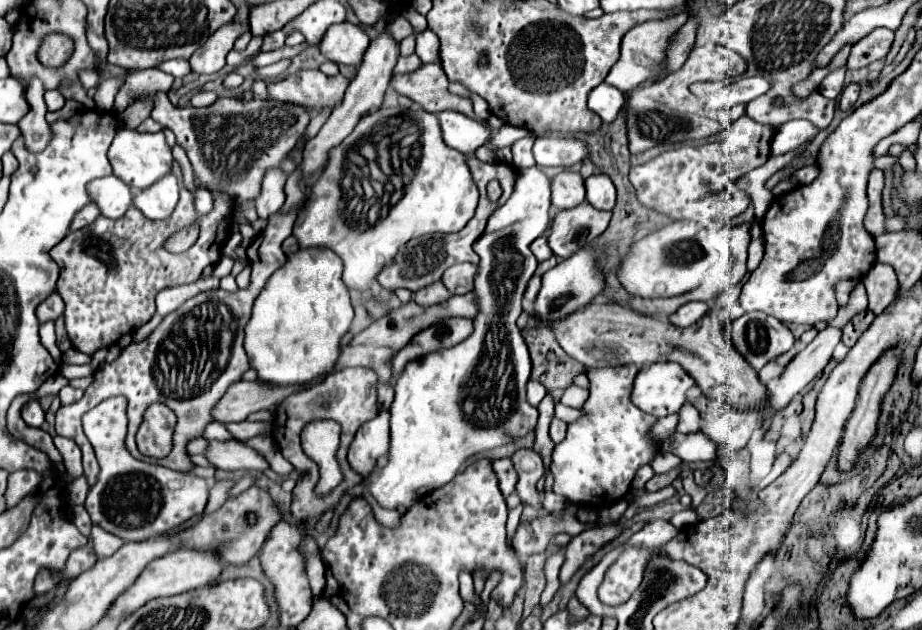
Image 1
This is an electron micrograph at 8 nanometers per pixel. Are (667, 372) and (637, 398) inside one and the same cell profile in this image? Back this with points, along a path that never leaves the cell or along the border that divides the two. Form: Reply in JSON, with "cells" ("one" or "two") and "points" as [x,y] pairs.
{"cells":"one","points":[[645,398]]}

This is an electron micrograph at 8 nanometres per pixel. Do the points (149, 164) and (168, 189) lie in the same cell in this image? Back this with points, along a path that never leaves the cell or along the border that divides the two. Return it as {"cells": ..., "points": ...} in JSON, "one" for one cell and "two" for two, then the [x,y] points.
{"cells":"two","points":[[133,190],[147,189],[148,187],[150,187],[150,185],[153,185],[156,181],[158,181],[158,179],[162,179],[164,175],[171,173]]}

